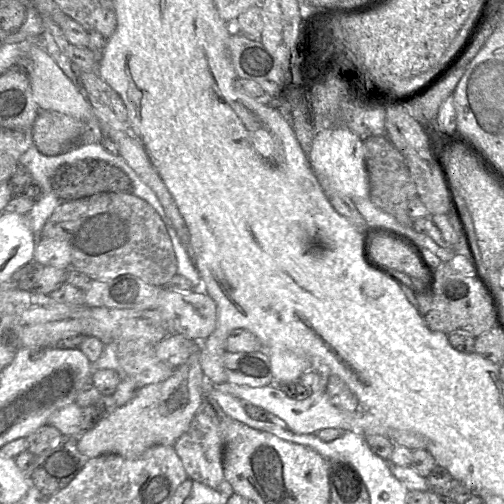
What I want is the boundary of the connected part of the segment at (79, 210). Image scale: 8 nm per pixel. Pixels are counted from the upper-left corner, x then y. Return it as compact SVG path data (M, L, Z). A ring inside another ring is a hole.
M104 192L63 202L46 221L40 237L64 240L70 247L71 268L81 270L92 280L131 275L163 287L177 275L177 258L166 224L148 202L132 193Z

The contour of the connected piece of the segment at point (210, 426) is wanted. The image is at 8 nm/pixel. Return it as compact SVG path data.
M201 409L194 416L189 428L174 444L175 451L181 459L188 478L200 482L230 497L235 492L224 477L223 456L225 442L213 419Z

